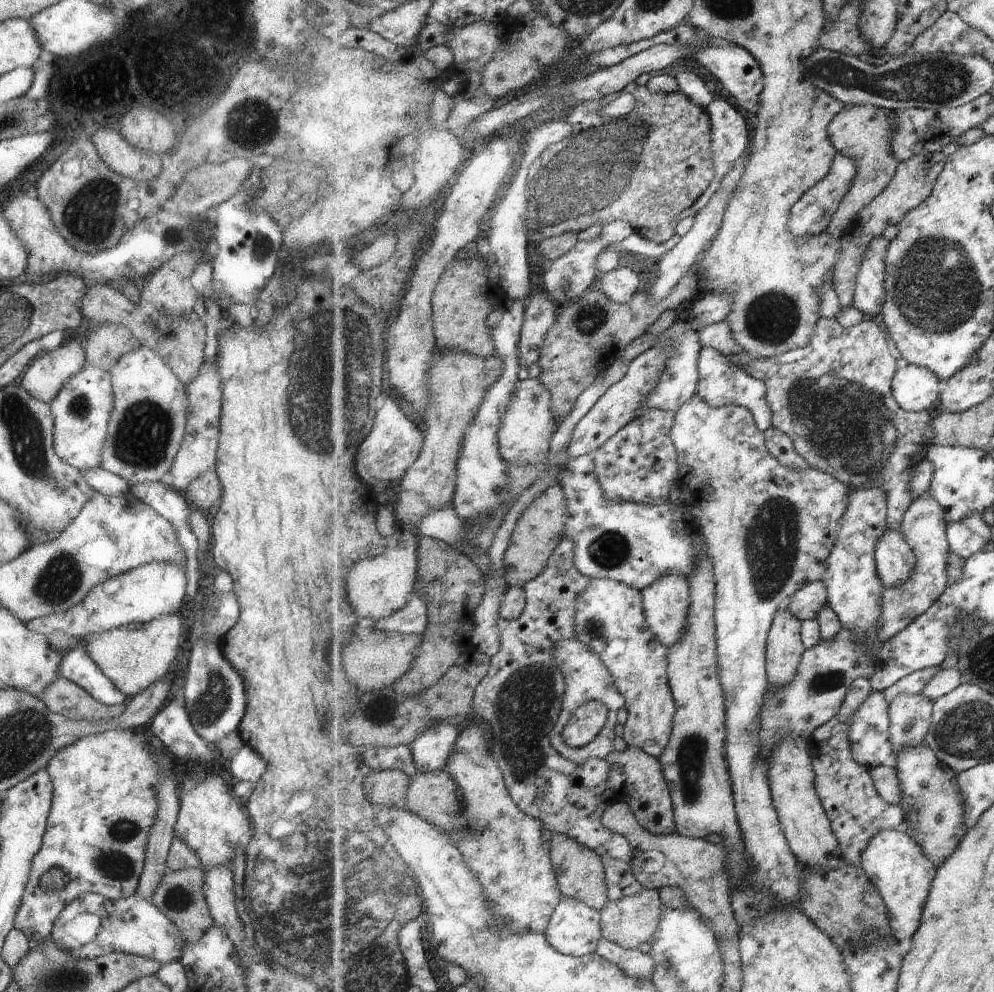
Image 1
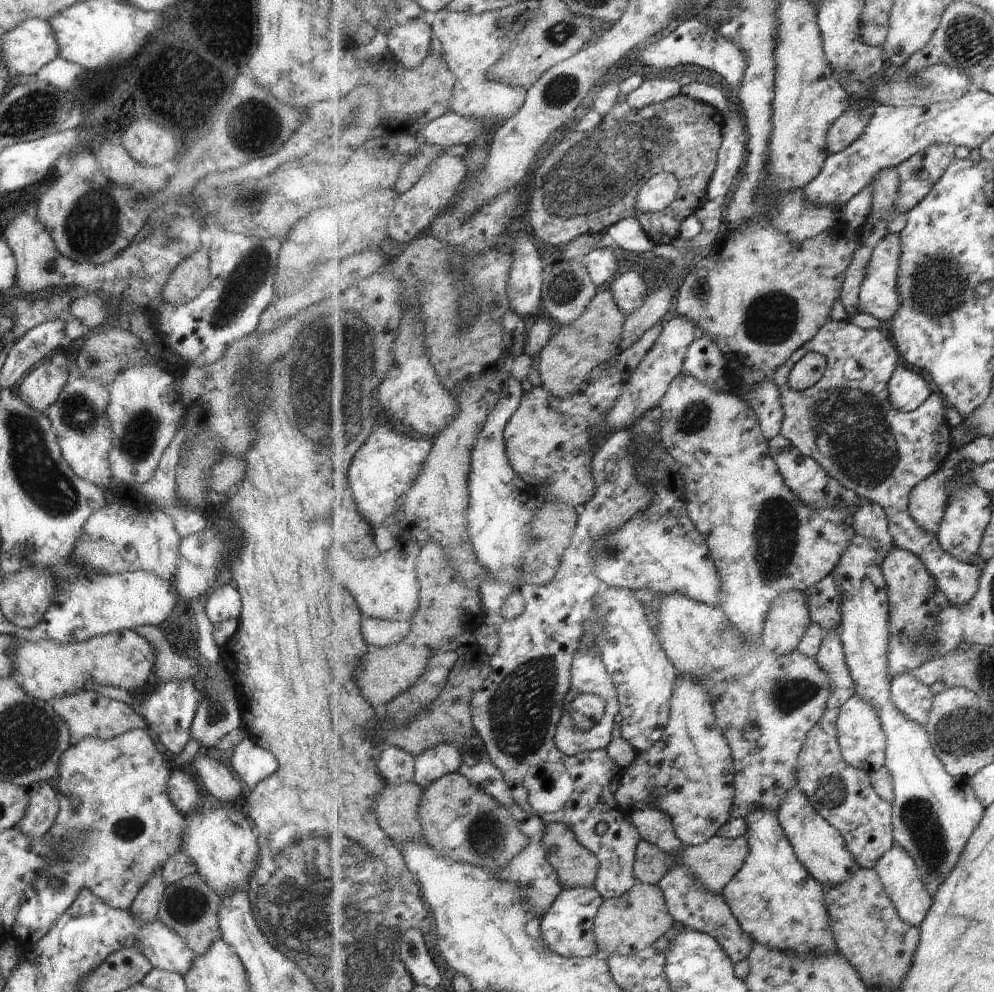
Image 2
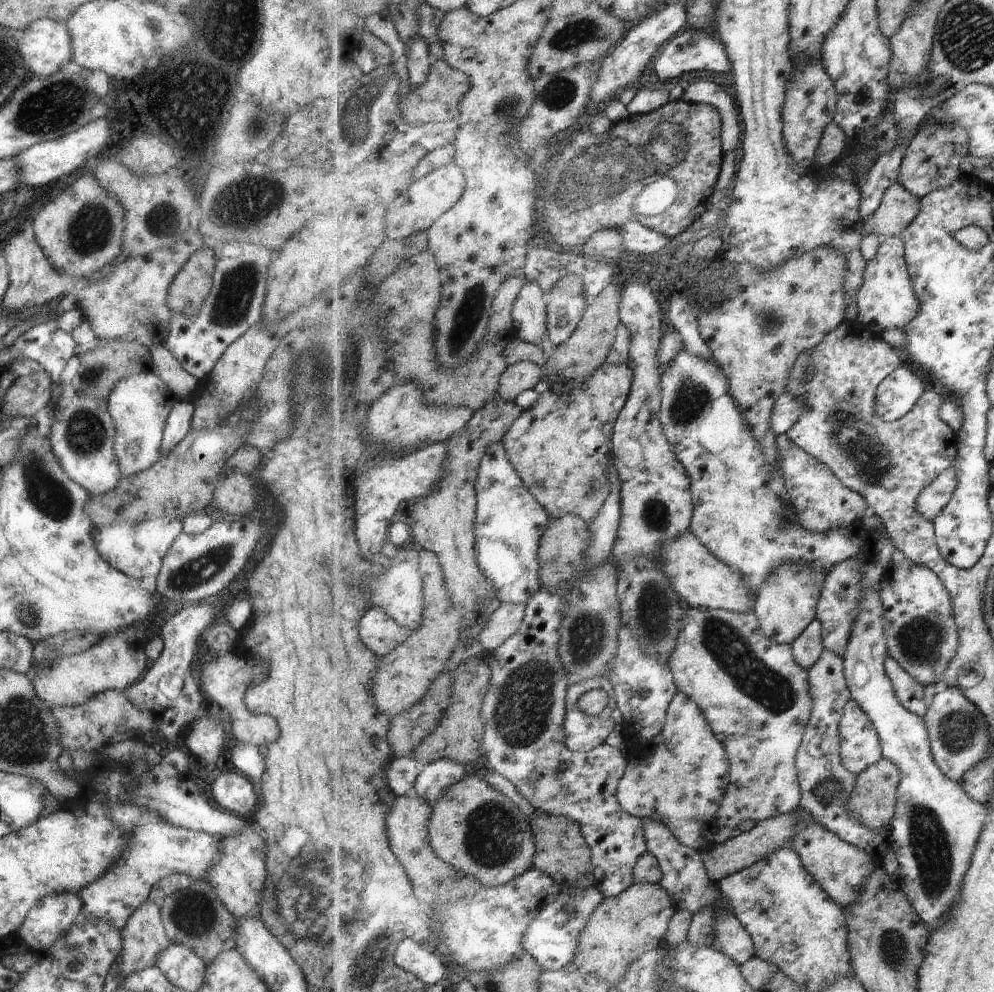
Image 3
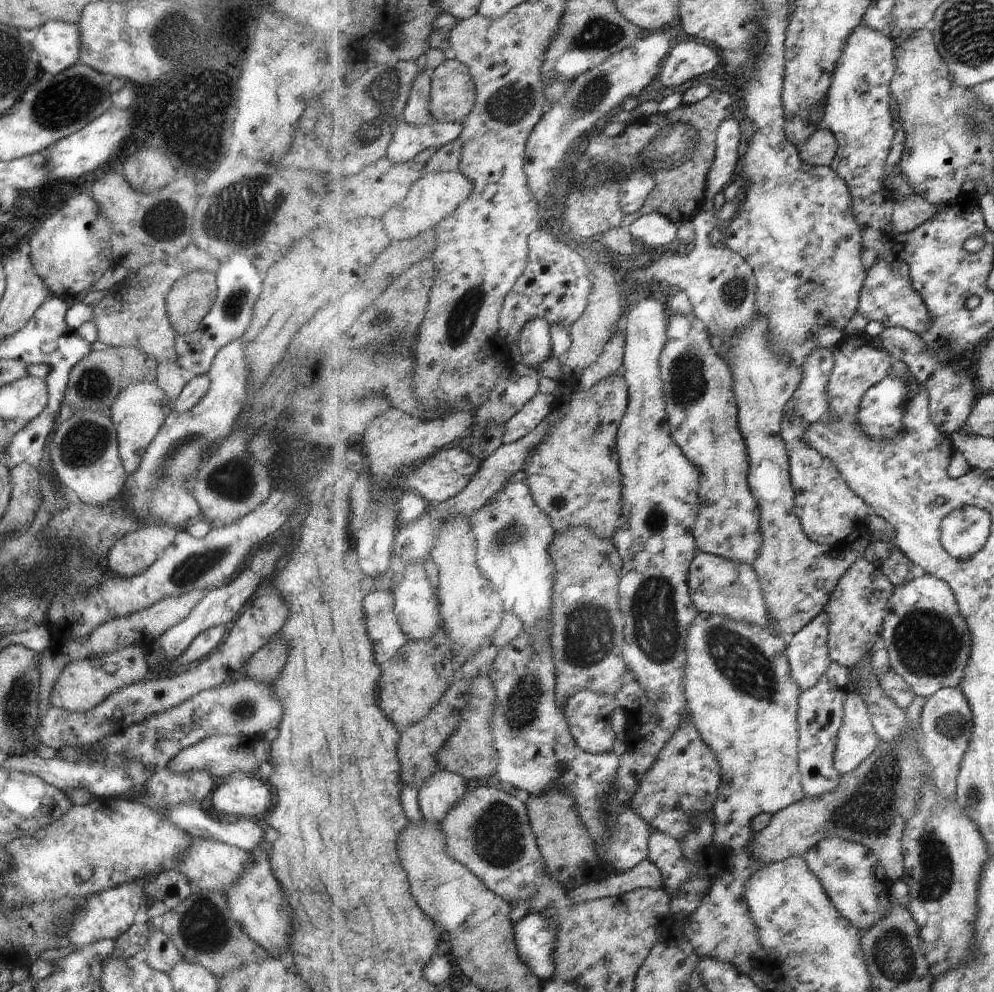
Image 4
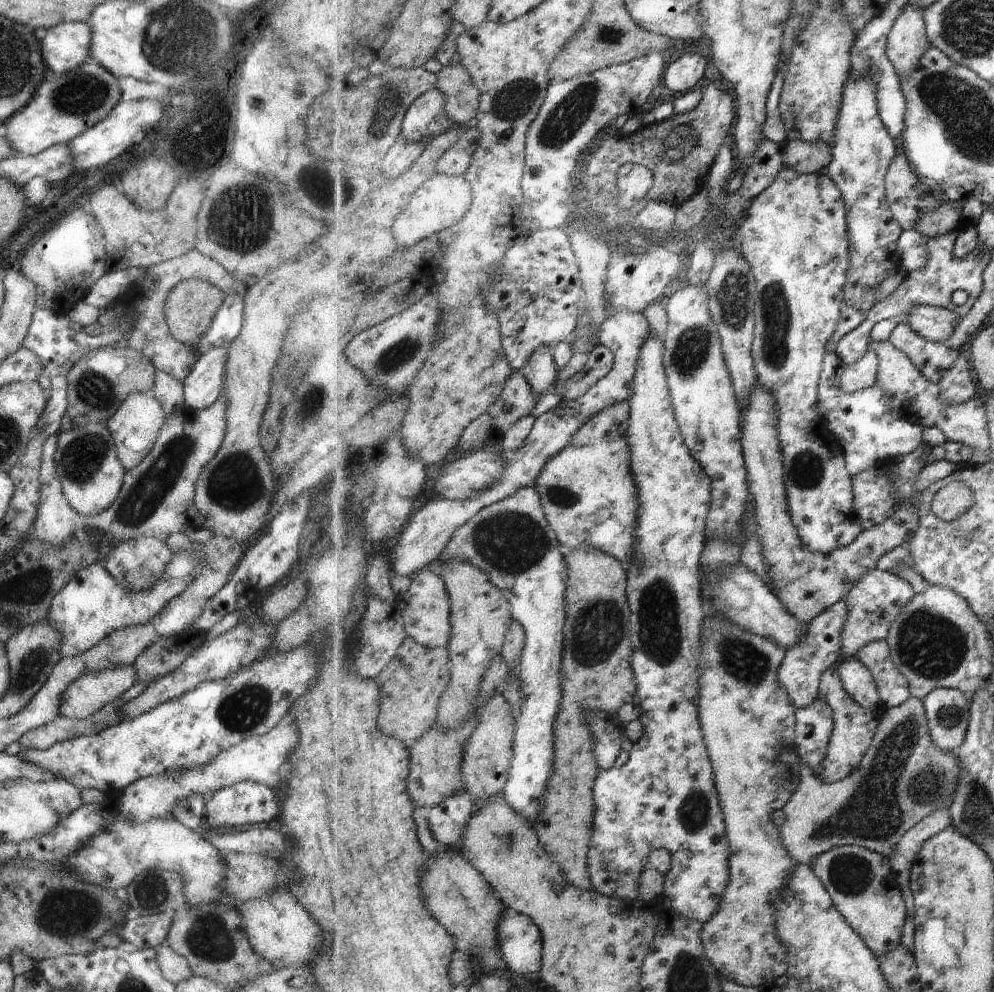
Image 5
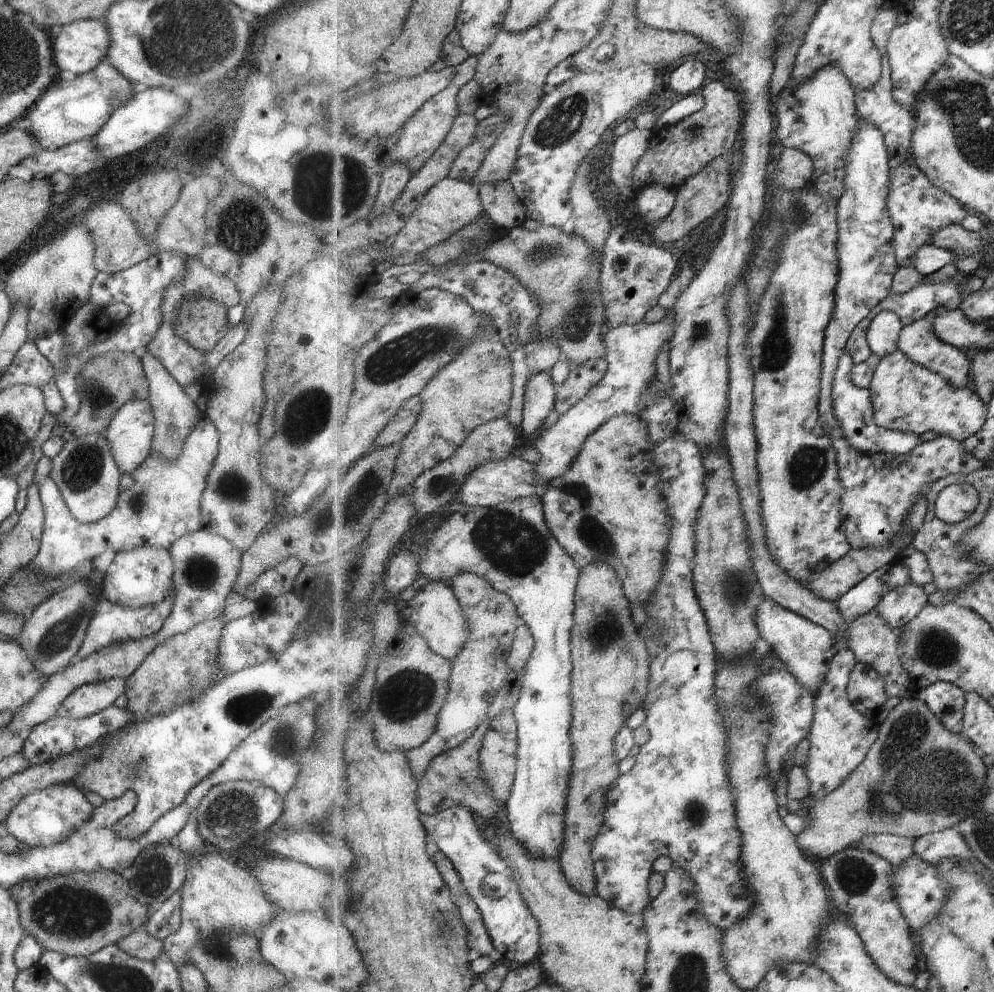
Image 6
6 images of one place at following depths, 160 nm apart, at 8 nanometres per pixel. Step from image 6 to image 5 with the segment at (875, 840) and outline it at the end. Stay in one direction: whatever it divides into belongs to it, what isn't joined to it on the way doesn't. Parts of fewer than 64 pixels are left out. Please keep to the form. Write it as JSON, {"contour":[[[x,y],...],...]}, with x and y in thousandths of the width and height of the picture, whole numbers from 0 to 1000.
{"contour":[[[955,815],[938,819],[924,832],[921,832],[903,849],[903,855],[899,857],[897,864],[894,865],[916,923],[922,918],[920,915],[920,899],[915,894],[918,873],[921,871],[924,861],[930,856],[930,851],[957,831],[958,825],[955,825],[953,818],[955,818]]]}

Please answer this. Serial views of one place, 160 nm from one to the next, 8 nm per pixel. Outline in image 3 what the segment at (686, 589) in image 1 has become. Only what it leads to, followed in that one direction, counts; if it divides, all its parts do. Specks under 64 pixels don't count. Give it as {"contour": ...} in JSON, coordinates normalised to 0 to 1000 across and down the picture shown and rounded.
{"contour":[[[694,612],[691,613],[691,619],[685,623],[685,628],[687,629],[687,634],[683,635],[681,653],[679,653],[678,659],[675,659],[672,669],[678,677],[678,683],[682,690],[683,697],[691,700],[693,704],[703,710],[703,714],[710,721],[711,728],[715,730],[715,734],[722,741],[722,744],[726,746],[731,760],[734,761],[735,790],[731,796],[730,804],[727,806],[726,815],[722,819],[722,838],[716,844],[718,851],[727,850],[735,847],[735,845],[740,845],[743,842],[743,833],[753,826],[762,829],[772,828],[774,825],[782,825],[788,821],[799,820],[807,814],[807,793],[804,791],[801,766],[804,754],[811,740],[812,730],[814,730],[816,720],[818,720],[820,702],[816,700],[815,676],[810,675],[808,671],[804,671],[804,667],[800,665],[798,651],[783,649],[778,647],[776,643],[772,643],[767,635],[767,629],[763,621],[758,617],[741,618],[728,614],[703,615],[703,613]]]}

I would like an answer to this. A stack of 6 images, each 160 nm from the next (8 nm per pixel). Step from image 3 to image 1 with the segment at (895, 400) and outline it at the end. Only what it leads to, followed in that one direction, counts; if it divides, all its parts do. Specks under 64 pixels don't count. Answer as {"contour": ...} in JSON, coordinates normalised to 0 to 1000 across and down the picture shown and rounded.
{"contour":[[[912,368],[899,380],[898,397],[910,414],[928,415],[939,411],[950,386],[932,370]]]}

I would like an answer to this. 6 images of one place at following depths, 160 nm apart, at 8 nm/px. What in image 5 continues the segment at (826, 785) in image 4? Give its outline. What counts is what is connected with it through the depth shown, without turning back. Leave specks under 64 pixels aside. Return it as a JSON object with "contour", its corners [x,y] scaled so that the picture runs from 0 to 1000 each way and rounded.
{"contour":[[[828,705],[801,718],[801,752],[805,764],[824,782],[839,738],[839,716]]]}

